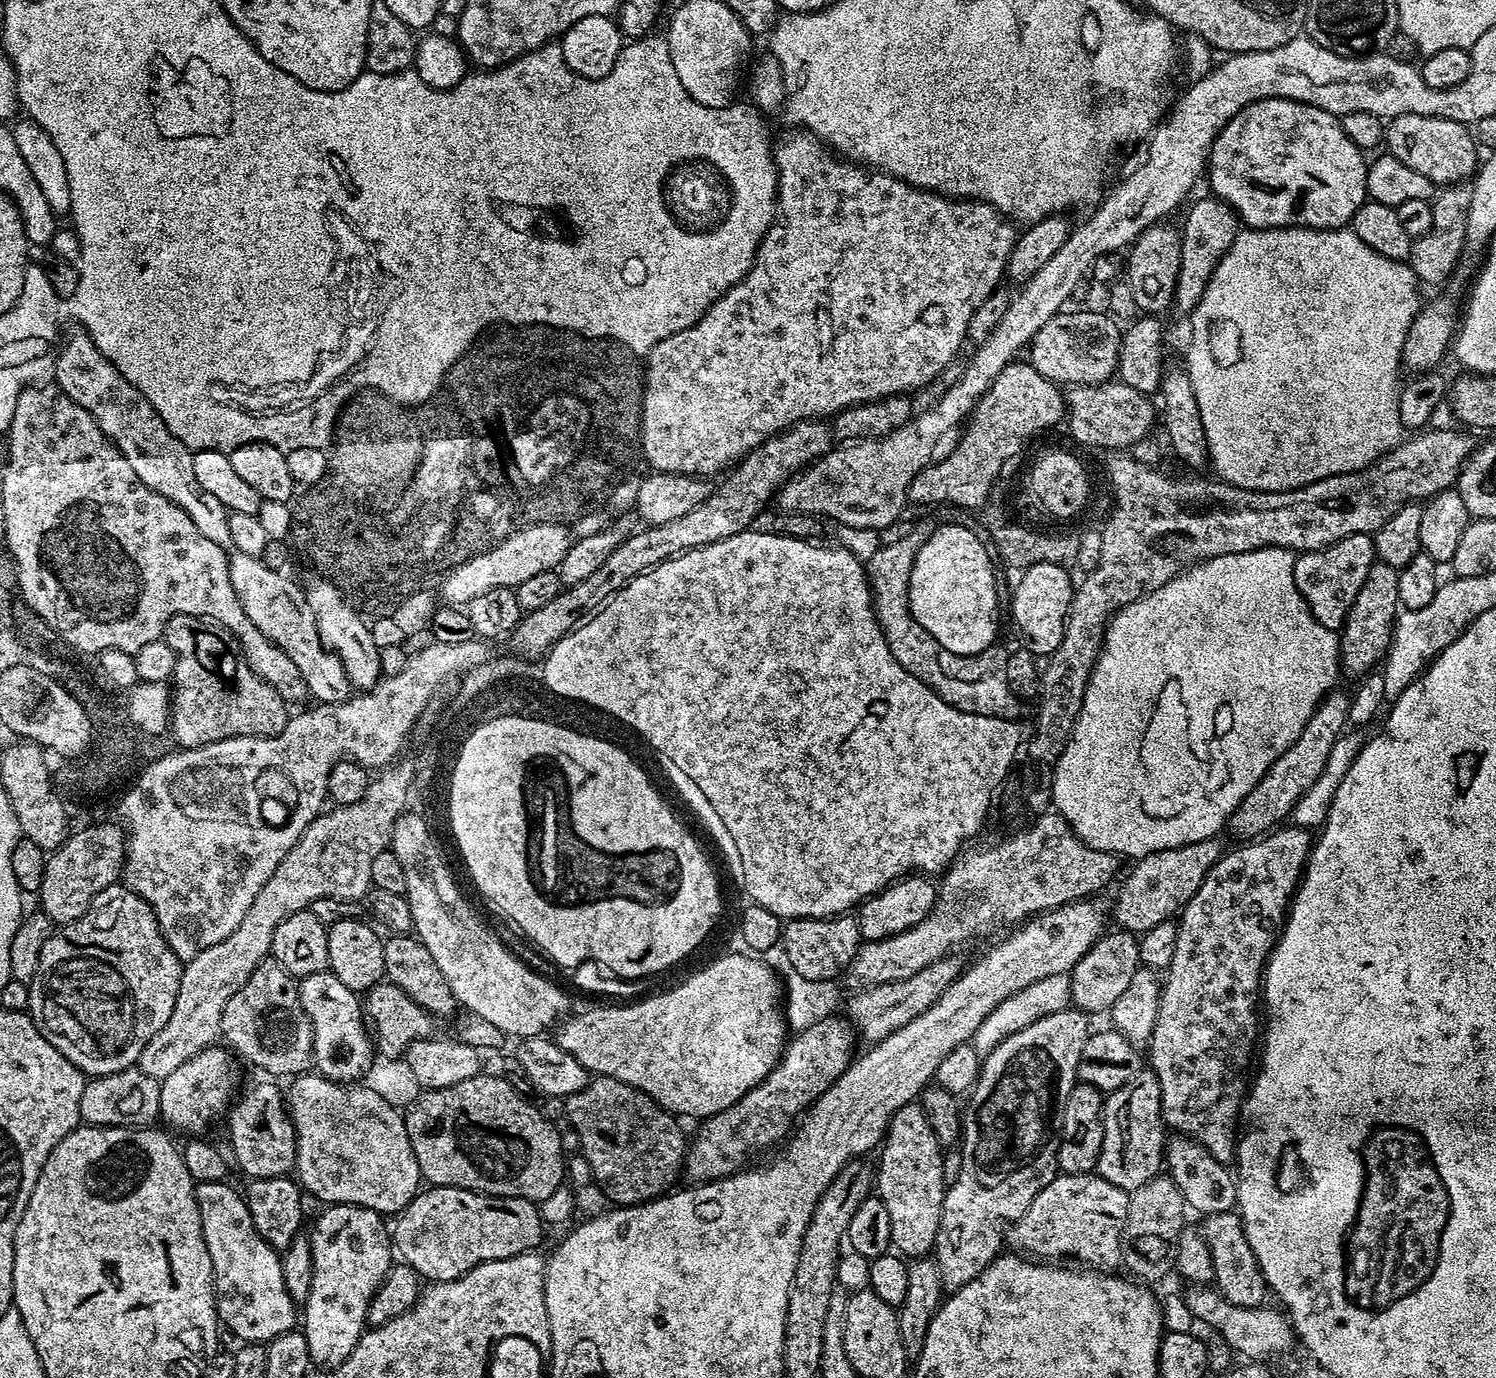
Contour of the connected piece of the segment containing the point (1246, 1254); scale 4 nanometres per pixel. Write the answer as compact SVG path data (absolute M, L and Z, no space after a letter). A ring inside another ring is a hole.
M1239 1211L1204 1216L1202 1222L1204 1241L1212 1252L1214 1284L1219 1293L1229 1303L1238 1307L1254 1308L1263 1305L1264 1295L1269 1295L1270 1289L1264 1281L1264 1274L1258 1264L1258 1258L1254 1256L1254 1250L1250 1250L1250 1242L1246 1238L1244 1221L1241 1220Z

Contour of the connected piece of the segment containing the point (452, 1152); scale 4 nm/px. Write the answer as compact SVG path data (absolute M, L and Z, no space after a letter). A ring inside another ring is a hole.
M478 1075L466 1078L466 1082L458 1082L458 1086L446 1086L442 1090L424 1090L420 1097L403 1113L406 1134L410 1138L410 1146L416 1155L420 1167L420 1175L429 1185L438 1188L465 1188L471 1192L482 1192L485 1196L517 1196L533 1202L541 1202L558 1190L566 1180L566 1155L564 1144L560 1141L560 1132L532 1105L531 1099L518 1095L514 1086L497 1076Z

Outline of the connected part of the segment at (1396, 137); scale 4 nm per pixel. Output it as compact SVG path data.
M1422 114L1393 116L1386 124L1384 144L1398 162L1406 162L1406 166L1418 170L1418 174L1430 178L1430 182L1437 186L1467 181L1478 168L1478 144L1469 125L1450 122L1446 118L1430 118Z

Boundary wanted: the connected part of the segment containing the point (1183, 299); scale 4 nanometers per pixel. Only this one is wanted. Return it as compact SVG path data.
M1205 194L1201 200L1195 200L1193 199L1187 205L1188 213L1184 216L1184 224L1182 223L1180 233L1182 258L1178 270L1174 304L1177 309L1180 307L1184 314L1190 314L1195 310L1196 303L1202 298L1218 262L1230 250L1234 238L1242 230L1240 217L1219 196Z

